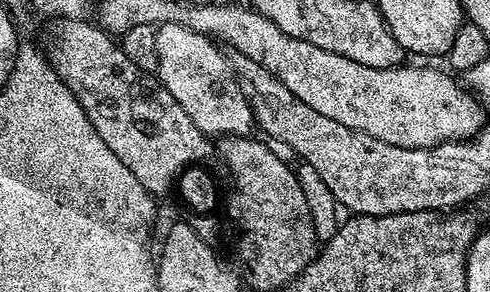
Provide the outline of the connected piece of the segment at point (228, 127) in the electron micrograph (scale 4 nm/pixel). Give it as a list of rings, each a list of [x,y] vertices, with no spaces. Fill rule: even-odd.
[[[162,23],[157,29],[155,50],[159,62],[157,78],[173,93],[173,101],[189,113],[189,121],[193,121],[195,128],[208,137],[250,136],[253,131],[251,102],[232,73],[228,56],[222,55],[214,45],[208,36],[193,33],[185,25]]]

